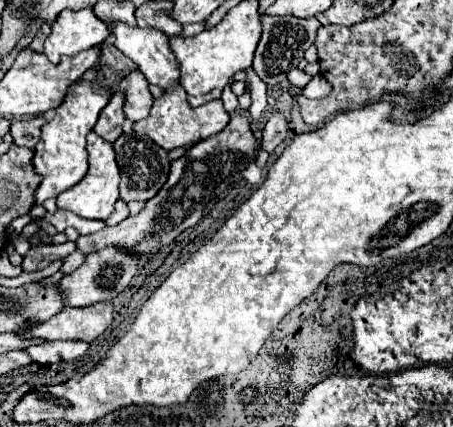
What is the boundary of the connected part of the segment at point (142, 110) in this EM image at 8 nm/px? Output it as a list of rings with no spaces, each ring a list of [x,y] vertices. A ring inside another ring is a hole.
[[[131,71],[125,81],[123,81],[123,91],[125,91],[125,115],[131,121],[139,121],[147,117],[151,105],[153,105],[153,95],[149,91],[149,81],[143,77],[139,71]]]

